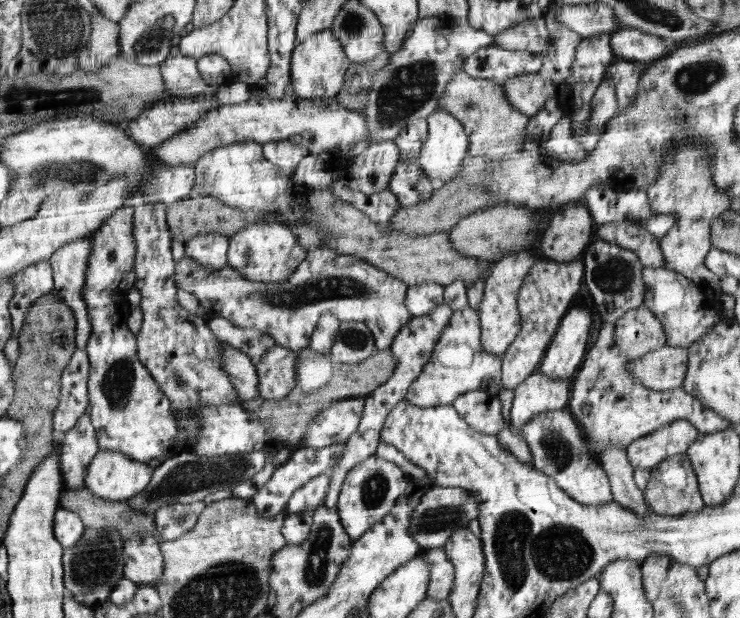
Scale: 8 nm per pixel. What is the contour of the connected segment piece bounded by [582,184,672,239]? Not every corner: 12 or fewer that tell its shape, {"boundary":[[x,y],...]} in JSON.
{"boundary":[[592,185],[582,199],[598,224],[629,220],[661,239],[645,190]]}

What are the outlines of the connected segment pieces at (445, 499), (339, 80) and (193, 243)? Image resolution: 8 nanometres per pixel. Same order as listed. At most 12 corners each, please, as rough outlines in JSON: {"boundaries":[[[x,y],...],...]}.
{"boundaries":[[[432,484],[411,516],[422,550],[480,515],[470,489]],[[331,29],[294,47],[290,91],[336,99],[350,66]],[[196,235],[186,256],[202,268],[229,266],[229,237]]]}

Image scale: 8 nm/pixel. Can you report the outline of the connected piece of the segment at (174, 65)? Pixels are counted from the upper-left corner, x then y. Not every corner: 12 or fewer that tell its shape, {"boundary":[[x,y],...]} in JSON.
{"boundary":[[176,51],[159,65],[169,100],[208,94],[197,60]]}

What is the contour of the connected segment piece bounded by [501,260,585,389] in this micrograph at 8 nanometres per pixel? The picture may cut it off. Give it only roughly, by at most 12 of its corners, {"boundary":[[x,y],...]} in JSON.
{"boundary":[[546,260],[518,296],[521,332],[501,356],[501,389],[539,368],[585,265]]}

